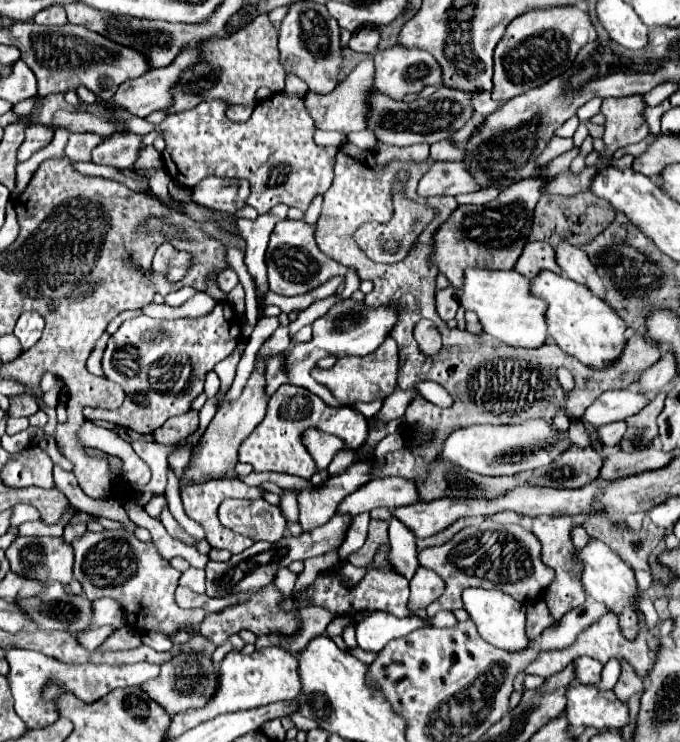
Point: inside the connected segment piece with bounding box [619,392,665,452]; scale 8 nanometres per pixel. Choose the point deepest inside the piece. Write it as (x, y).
(642, 428)

